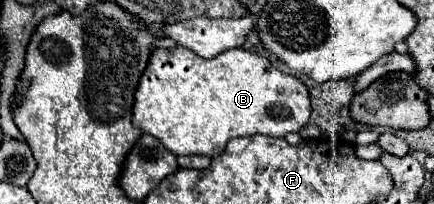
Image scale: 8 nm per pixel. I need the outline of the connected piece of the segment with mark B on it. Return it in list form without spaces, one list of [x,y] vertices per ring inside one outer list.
[[[187,47],[157,49],[149,59],[133,105],[133,125],[143,133],[157,137],[175,155],[207,155],[215,157],[225,151],[227,143],[237,137],[269,135],[285,137],[287,133],[299,133],[309,121],[311,99],[307,87],[293,75],[287,75],[271,65],[269,59],[249,53],[245,49],[229,49],[213,59],[203,59]]]

